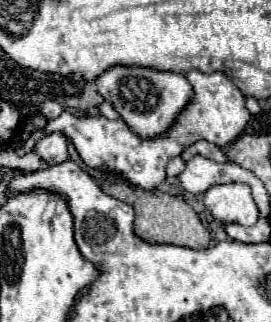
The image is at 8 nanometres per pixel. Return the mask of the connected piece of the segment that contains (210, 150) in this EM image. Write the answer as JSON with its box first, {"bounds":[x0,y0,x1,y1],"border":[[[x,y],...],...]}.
{"bounds":[181,140,227,162],"border":[[[199,140],[199,142],[195,142],[193,146],[189,146],[189,148],[185,148],[185,150],[181,152],[183,160],[189,160],[189,158],[193,158],[195,154],[207,156],[207,158],[211,158],[211,160],[215,160],[215,162],[223,162],[223,160],[227,160],[227,156],[223,154],[223,150],[221,150],[219,146],[215,146],[215,144],[209,144],[209,142],[205,142],[205,140]]]}

